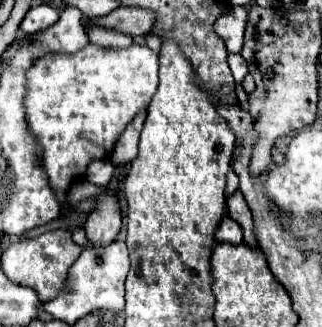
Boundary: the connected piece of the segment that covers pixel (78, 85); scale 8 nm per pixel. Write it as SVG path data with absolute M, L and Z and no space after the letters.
M87 44L75 54L49 52L37 58L31 68L25 72L27 92L25 92L25 118L29 132L39 146L39 160L43 170L49 176L49 186L57 196L61 206L67 206L67 190L73 180L83 180L89 162L109 158L119 136L127 124L139 114L145 112L153 92L159 84L159 56L149 46L131 44L129 48L101 48L97 44Z

